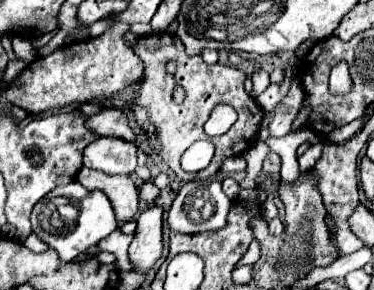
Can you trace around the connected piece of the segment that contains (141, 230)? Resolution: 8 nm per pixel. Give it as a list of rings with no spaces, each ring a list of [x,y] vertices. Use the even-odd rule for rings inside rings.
[[[153,207],[141,213],[137,219],[135,239],[129,245],[129,261],[135,271],[149,271],[163,253],[163,209]]]

